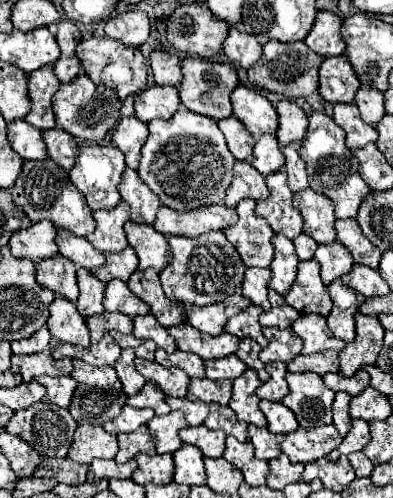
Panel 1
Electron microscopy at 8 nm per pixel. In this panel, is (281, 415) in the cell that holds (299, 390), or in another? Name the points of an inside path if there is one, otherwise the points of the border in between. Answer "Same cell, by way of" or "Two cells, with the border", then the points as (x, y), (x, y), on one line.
Two cells, with the border (282, 402), (288, 409), (294, 412), (299, 428)

